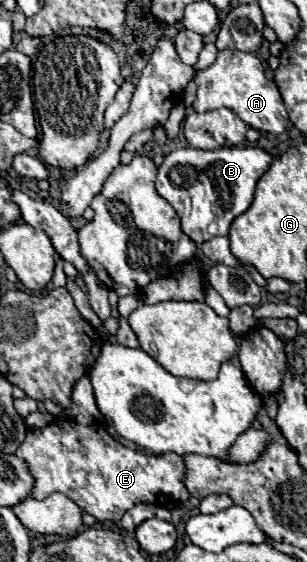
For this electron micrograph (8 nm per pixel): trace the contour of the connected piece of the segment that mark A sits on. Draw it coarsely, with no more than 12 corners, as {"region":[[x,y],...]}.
{"region":[[224,49],[196,73],[198,113],[228,107],[256,131],[288,113],[256,53]]}

